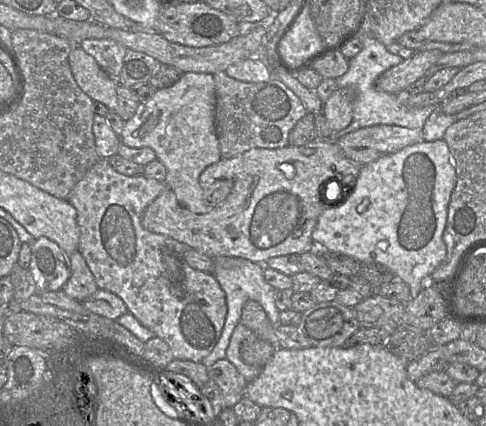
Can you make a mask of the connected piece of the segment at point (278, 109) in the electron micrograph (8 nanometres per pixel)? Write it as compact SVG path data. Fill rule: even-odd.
M225 71L212 74L215 81L215 129L222 159L250 149L277 149L288 145L288 136L308 112L301 100L279 79L249 83L229 77Z

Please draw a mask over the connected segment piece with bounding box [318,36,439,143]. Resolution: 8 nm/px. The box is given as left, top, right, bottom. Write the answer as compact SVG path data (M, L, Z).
M363 36L362 50L355 57L349 60L349 68L347 72L340 78L336 79L338 88L351 86L354 87L356 90L352 122L345 129L332 133L332 135L328 139L318 139L318 140L337 143L338 139L347 135L348 133L354 132L361 128L366 128L376 125L396 125L422 131L428 117L435 111L435 109L439 109L439 107L437 106L417 107L410 105L409 104L410 94L408 90L405 90L397 94L393 94L393 93L378 91L375 88L375 81L383 72L402 63L403 61L404 60L400 56L390 53L387 50L386 45L375 39L373 36Z

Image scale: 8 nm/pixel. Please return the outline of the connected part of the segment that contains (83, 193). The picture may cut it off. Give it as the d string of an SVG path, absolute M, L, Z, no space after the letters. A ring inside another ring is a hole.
M100 158L84 175L84 177L74 186L67 197L67 201L77 211L77 224L80 231L78 251L81 253L85 262L92 272L95 282L99 289L114 293L120 297L128 308L128 311L147 329L152 331L170 347L174 359L201 362L215 347L222 334L226 316L228 312L226 295L220 283L212 273L205 273L191 268L185 261L185 252L189 247L168 236L152 233L146 230L141 223L145 209L151 204L164 190L164 183L155 179L147 178L143 174L138 176L125 176L116 172L109 164L108 159Z

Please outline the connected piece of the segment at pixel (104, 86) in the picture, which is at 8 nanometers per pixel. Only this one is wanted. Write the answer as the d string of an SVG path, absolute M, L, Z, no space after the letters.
M80 46L72 48L68 61L81 90L93 101L104 104L109 112L115 112L118 106L117 81L110 78L97 61Z

